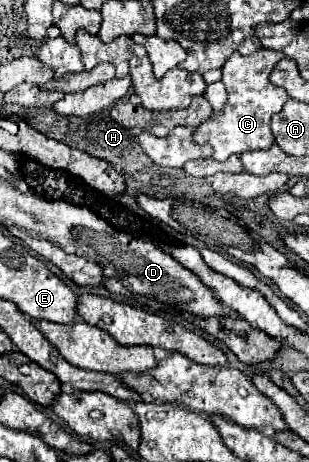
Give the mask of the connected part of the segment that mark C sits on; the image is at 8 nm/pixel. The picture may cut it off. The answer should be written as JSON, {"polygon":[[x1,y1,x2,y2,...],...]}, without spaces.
{"polygon":[[257,50,249,56,231,54,231,58,223,66,223,84,227,88,225,108,205,120,193,134,197,144,209,144,213,148,213,160,227,160,231,154,243,154,249,150,267,150,275,138,271,134,271,116,281,110,287,102,285,90,277,88,269,80,269,72,283,58,277,50]]}

